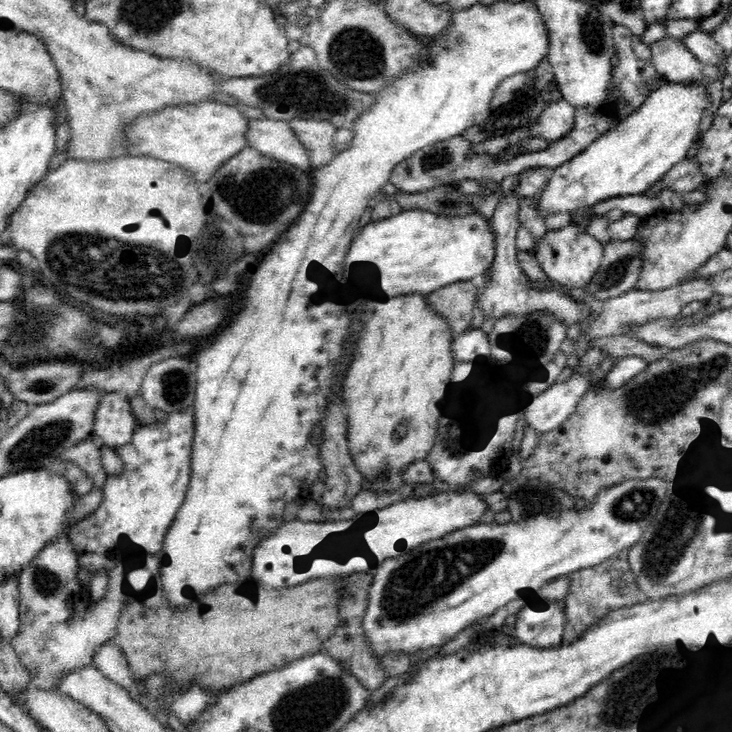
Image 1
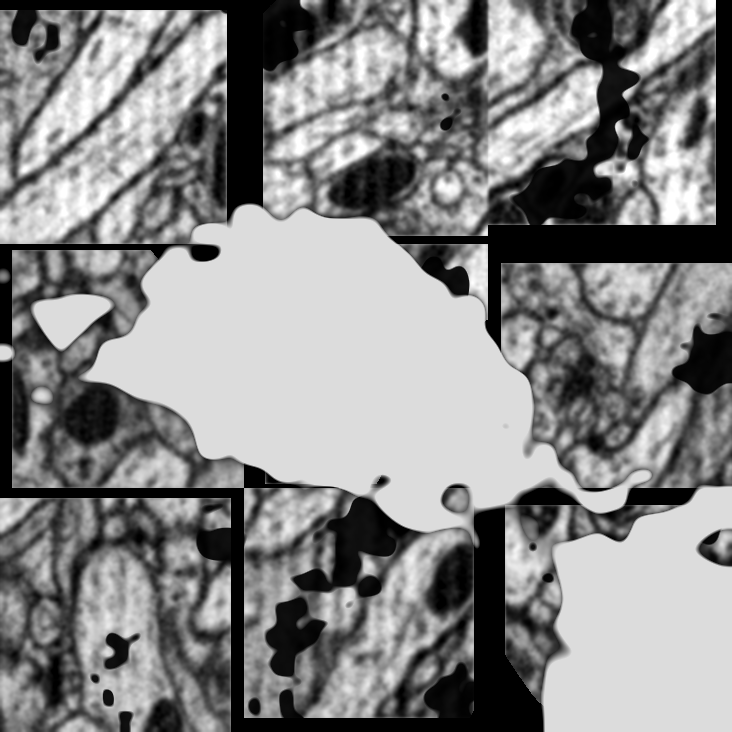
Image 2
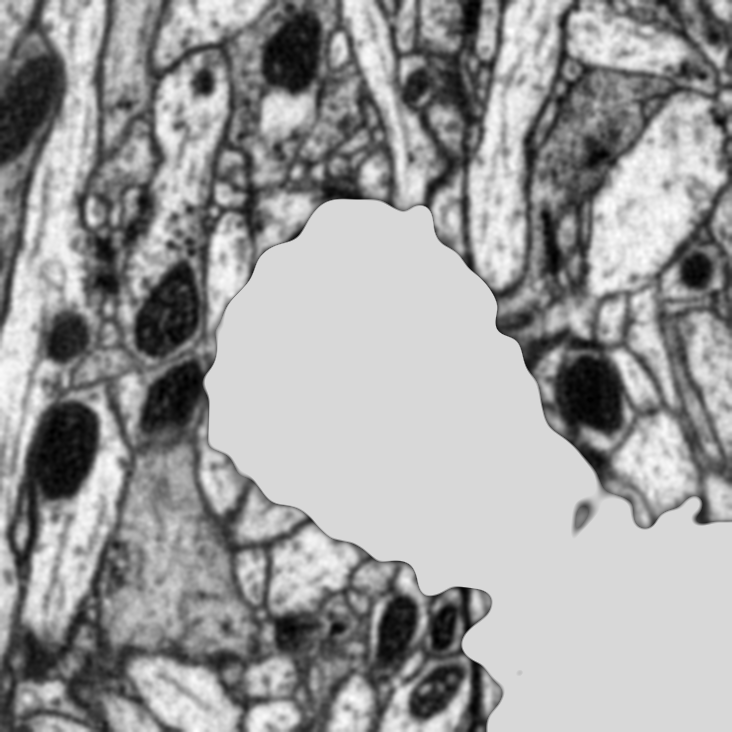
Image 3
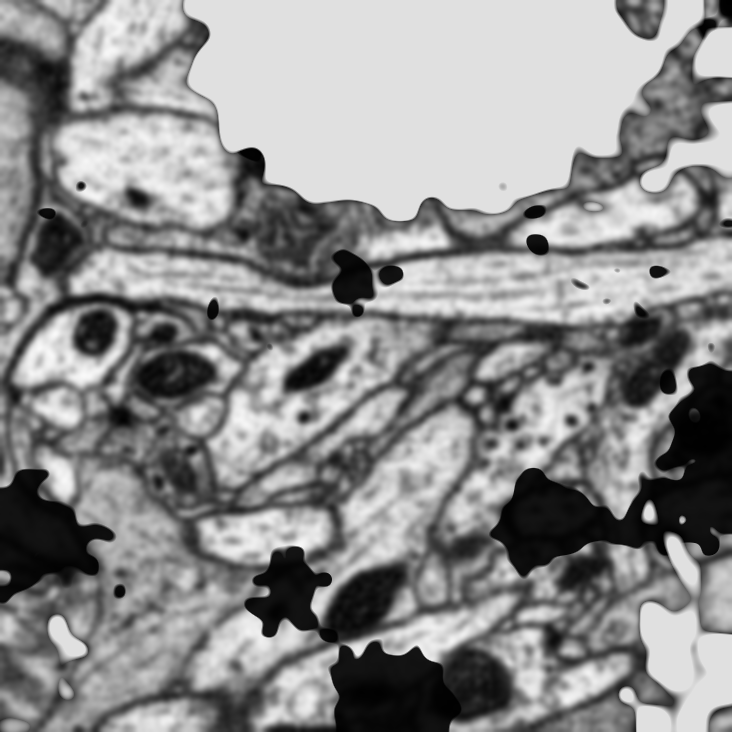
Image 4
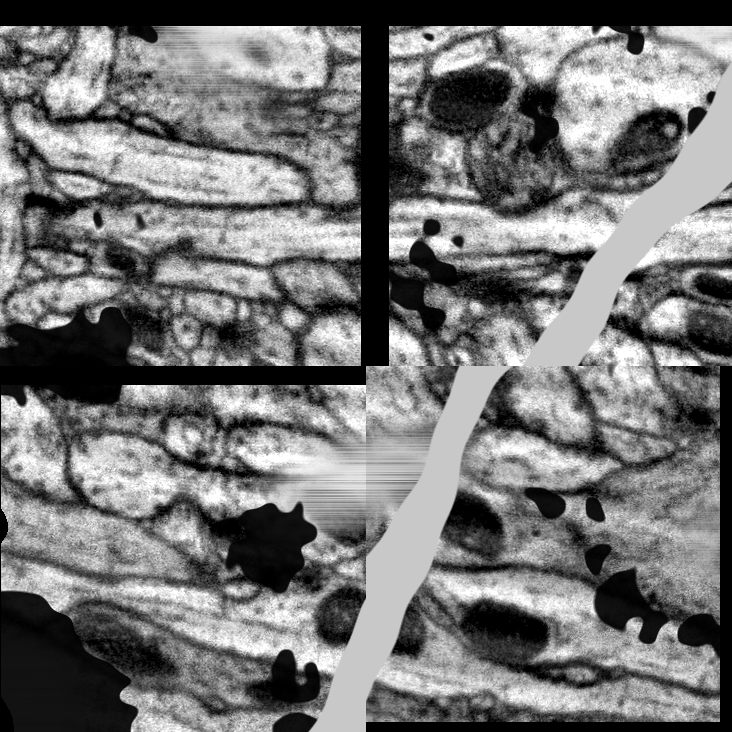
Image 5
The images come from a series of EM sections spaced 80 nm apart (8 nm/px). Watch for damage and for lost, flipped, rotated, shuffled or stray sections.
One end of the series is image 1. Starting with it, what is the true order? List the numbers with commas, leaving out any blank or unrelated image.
1, 3, 5, 2, 4

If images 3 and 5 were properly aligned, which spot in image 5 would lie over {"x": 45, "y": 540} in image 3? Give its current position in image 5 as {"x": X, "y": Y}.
{"x": 590, "y": 651}

